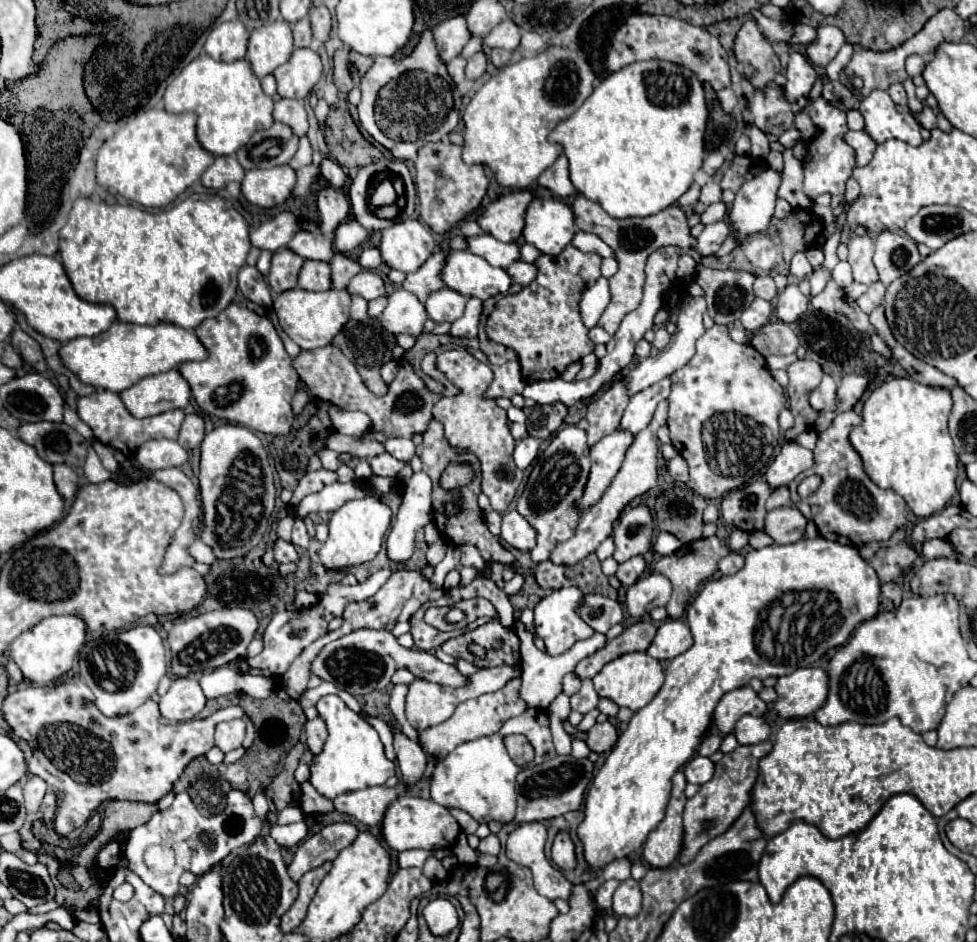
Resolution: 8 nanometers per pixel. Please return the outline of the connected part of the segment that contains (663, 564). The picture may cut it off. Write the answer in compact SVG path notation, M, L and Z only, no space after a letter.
M710 536L710 538L702 538L702 540L696 540L696 542L690 542L690 544L684 544L680 550L676 550L672 556L666 556L666 558L660 558L658 562L654 562L654 572L656 574L662 574L666 576L670 582L672 582L672 598L670 602L666 604L666 610L668 610L668 616L670 618L682 618L684 616L684 610L686 610L686 604L690 602L692 596L696 596L702 580L710 578L714 572L716 572L716 564L722 556L726 556L730 550L720 544L720 540L716 536Z

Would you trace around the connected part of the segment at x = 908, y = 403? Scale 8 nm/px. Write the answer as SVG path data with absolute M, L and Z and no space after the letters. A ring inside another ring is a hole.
M888 374L864 402L862 424L850 432L850 444L860 454L870 480L880 488L890 488L898 492L906 500L908 508L920 518L932 516L934 512L942 510L958 492L958 455L954 452L954 442L948 434L950 410L952 396L946 388L934 388L914 382L908 376Z

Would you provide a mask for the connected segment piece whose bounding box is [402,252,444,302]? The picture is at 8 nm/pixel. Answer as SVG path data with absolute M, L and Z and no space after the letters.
M436 252L432 254L416 272L406 274L406 280L402 282L402 288L416 294L420 302L426 302L426 298L434 292L444 288L444 282L440 280L440 270L444 264L444 254Z

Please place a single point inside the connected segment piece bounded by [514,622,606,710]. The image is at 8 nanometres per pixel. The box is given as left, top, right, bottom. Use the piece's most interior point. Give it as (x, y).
(541, 677)

